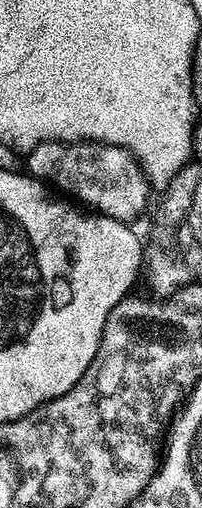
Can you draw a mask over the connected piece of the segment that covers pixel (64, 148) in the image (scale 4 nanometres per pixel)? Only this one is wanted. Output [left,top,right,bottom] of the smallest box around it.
[26,141,153,221]

